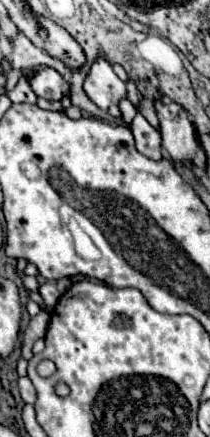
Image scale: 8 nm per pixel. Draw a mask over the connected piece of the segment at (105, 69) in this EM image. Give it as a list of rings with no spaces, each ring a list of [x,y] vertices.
[[[97,58],[91,66],[91,72],[85,80],[85,92],[101,110],[113,118],[121,118],[119,102],[127,98],[127,88],[105,58]]]

